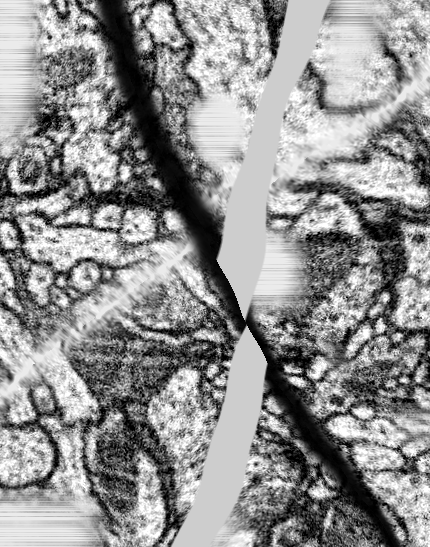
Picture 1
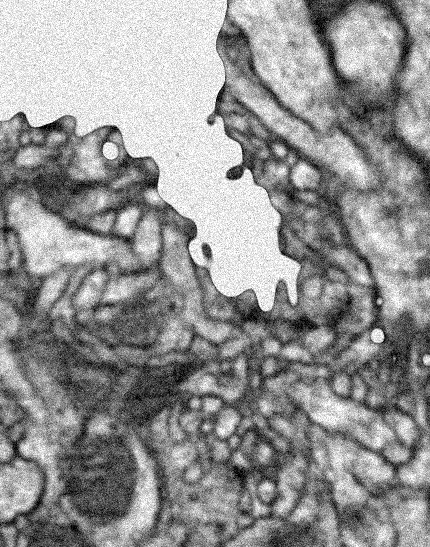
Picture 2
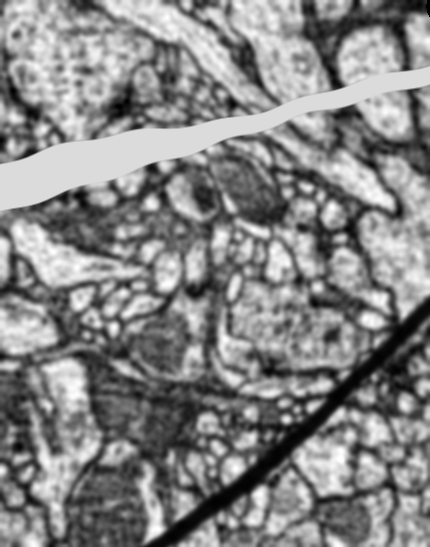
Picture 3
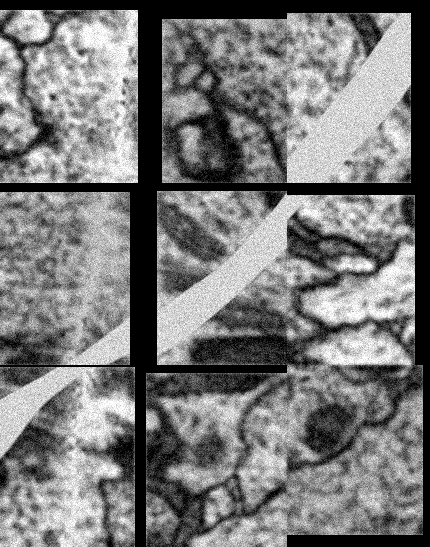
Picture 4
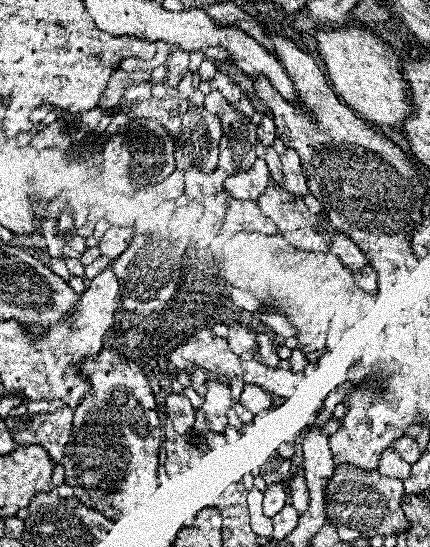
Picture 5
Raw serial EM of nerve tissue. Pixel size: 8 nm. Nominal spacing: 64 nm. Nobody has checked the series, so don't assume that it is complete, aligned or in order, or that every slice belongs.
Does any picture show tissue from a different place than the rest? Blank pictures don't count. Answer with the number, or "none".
4

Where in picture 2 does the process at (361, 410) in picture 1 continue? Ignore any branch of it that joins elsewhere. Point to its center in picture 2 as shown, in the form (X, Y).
(359, 390)

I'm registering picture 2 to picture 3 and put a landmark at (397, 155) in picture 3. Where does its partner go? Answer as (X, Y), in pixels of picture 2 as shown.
(374, 121)

